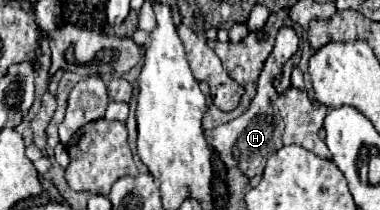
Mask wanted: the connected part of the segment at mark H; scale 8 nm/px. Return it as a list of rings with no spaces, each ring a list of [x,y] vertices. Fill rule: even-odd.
[[[282,27],[276,35],[276,43],[274,49],[270,53],[270,57],[264,63],[264,69],[258,77],[258,93],[252,99],[250,107],[246,109],[246,113],[242,113],[240,117],[236,117],[234,121],[228,121],[224,125],[218,125],[214,129],[206,129],[206,141],[208,145],[212,145],[220,159],[226,163],[226,167],[238,167],[246,177],[254,177],[260,175],[264,169],[264,161],[278,151],[282,145],[290,145],[290,143],[298,143],[300,147],[316,153],[322,159],[330,159],[332,153],[328,151],[326,143],[318,137],[318,131],[322,129],[322,121],[328,113],[328,109],[320,103],[312,103],[306,95],[306,91],[298,91],[294,87],[290,87],[284,95],[278,95],[276,89],[272,87],[272,79],[280,75],[282,65],[298,51],[298,37],[296,31],[290,27]],[[288,119],[296,119],[296,125],[290,125],[292,121]]]

